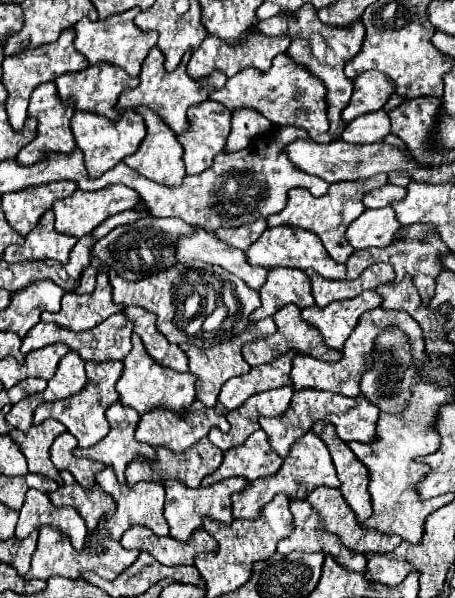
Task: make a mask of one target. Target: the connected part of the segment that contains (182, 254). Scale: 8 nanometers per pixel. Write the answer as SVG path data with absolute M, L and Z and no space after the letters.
M202 228L196 230L194 236L182 238L178 244L178 262L190 262L190 260L202 260L206 264L216 264L228 270L230 274L238 276L246 282L252 290L260 290L268 278L266 268L256 268L246 262L246 254L238 248L222 244L216 234L210 234Z

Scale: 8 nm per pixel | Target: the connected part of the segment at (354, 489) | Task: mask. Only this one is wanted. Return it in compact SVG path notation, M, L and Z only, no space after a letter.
M316 422L312 430L328 446L332 462L336 466L338 480L342 484L340 492L342 492L344 500L348 502L348 506L354 510L358 522L362 524L372 514L372 502L370 502L370 494L368 494L370 478L368 478L364 464L358 462L358 458L354 458L354 454L350 454L350 448L338 438L332 424L326 424L322 428L320 422Z

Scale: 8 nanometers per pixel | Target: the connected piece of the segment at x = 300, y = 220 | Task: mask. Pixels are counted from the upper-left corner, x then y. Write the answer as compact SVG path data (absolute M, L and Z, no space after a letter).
M376 174L374 178L360 178L360 180L354 180L354 182L338 182L338 184L332 184L328 188L328 192L320 198L312 196L308 190L304 188L292 188L288 192L288 204L286 208L280 212L280 214L274 214L270 216L266 222L270 228L276 228L276 226L294 226L294 228L302 228L302 230L310 230L314 232L326 252L330 254L330 258L334 262L346 262L348 256L354 252L354 248L350 248L350 244L346 242L344 238L344 232L346 228L350 226L350 222L354 222L354 218L358 218L366 208L362 204L362 198L374 190L374 188L382 188L388 184L388 176L386 174Z

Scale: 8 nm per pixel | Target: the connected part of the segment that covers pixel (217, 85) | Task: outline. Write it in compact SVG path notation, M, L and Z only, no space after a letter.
M152 48L150 54L146 56L146 62L142 64L142 72L140 72L140 84L132 90L124 90L118 98L118 112L126 112L126 110L136 110L140 106L146 106L150 110L154 110L162 122L166 122L166 126L170 126L170 130L174 130L174 134L182 134L190 128L188 124L188 108L196 106L198 102L208 100L208 96L212 94L212 90L220 90L226 84L226 76L224 74L210 74L208 78L202 80L192 80L186 74L186 56L182 58L180 66L166 74L164 70L164 56L158 48Z

